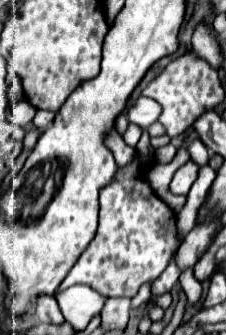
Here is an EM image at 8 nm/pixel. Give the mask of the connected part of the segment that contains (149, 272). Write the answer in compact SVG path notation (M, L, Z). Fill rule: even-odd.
M135 160L129 166L119 168L115 180L101 190L97 234L61 282L59 290L73 284L89 284L103 296L133 298L141 284L153 282L167 268L171 254L179 246L173 210L161 202L143 176L145 168Z

